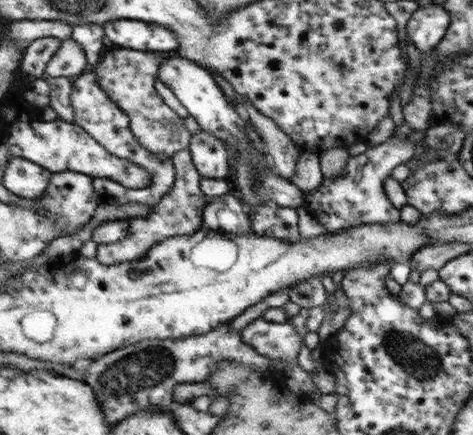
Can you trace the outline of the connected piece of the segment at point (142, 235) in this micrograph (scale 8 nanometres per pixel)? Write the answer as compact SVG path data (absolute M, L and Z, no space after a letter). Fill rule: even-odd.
M180 149L171 156L174 171L176 172L176 179L173 187L162 196L156 205L153 205L153 213L146 217L134 217L130 219L132 229L130 235L124 241L110 245L100 245L100 253L98 253L98 260L102 264L122 265L122 263L130 263L130 261L142 261L146 259L146 255L150 253L152 247L156 247L158 243L162 243L164 239L176 237L176 235L192 235L204 227L203 223L203 195L200 180L201 175L198 173L191 151L187 149Z

